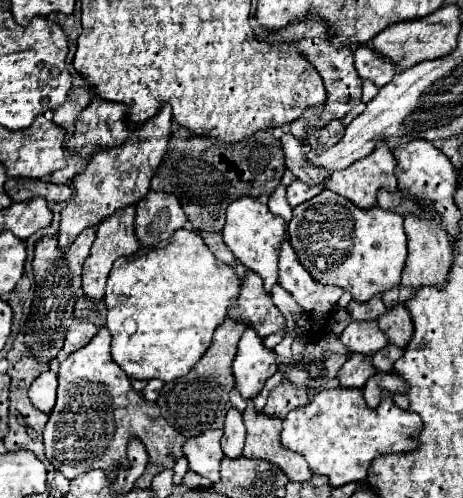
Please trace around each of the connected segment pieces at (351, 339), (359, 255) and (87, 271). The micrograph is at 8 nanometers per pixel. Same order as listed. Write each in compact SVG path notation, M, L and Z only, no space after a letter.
M376 320L350 322L346 330L340 334L340 340L350 352L360 352L366 356L372 356L374 352L378 352L378 348L384 348L388 344Z
M326 188L312 200L306 200L292 210L288 236L290 236L292 248L296 250L306 270L314 276L314 280L322 284L336 284L352 292L354 300L366 302L374 294L380 294L400 282L400 274L406 262L406 234L404 234L402 222L404 218L394 208L386 210L386 208L380 208L378 204L372 208L358 208L348 198L340 198L340 194Z
M130 204L126 208L120 208L116 210L112 216L104 218L100 224L98 224L98 232L96 232L96 240L92 244L92 250L90 250L90 256L86 258L84 262L84 276L82 276L82 290L88 298L92 300L102 300L104 298L104 288L106 288L106 280L108 280L108 274L110 274L110 268L114 264L116 258L120 256L130 256L134 254L138 248L140 248L140 240L134 232L134 218L136 218L136 204Z

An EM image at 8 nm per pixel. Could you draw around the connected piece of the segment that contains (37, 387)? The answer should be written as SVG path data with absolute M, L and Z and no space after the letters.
M52 370L42 372L30 386L28 396L32 400L32 404L36 408L40 408L42 412L52 412L54 402L56 402L56 374Z

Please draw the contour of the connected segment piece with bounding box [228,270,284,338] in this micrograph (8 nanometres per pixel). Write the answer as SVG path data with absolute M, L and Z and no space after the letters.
M252 270L246 272L240 294L236 298L236 306L228 310L228 316L244 320L246 324L254 324L256 332L264 338L284 326L284 316L272 302L272 294L264 290L262 278Z

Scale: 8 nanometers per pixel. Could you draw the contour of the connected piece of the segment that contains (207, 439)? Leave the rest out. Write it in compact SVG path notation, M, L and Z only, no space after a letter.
M208 430L202 436L188 438L186 444L182 446L184 456L188 458L190 470L194 470L196 474L200 474L212 482L220 482L218 466L224 456L224 452L220 448L222 434L224 434L222 430Z

